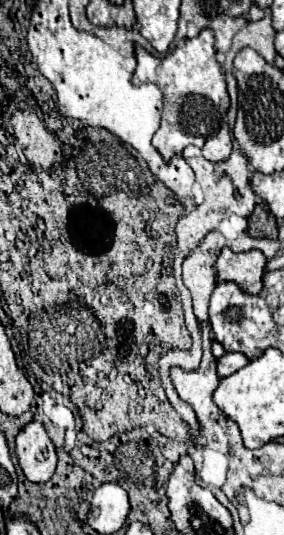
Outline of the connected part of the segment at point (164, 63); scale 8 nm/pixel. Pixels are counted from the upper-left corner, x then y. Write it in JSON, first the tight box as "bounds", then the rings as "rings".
{"bounds":[134,28,230,162],"rings":[[[204,28],[196,38],[186,40],[184,46],[178,46],[174,52],[166,54],[164,58],[150,56],[146,50],[138,46],[136,60],[138,60],[138,66],[134,70],[134,80],[154,82],[156,86],[160,86],[164,94],[162,124],[158,132],[154,134],[152,144],[158,148],[158,152],[164,156],[166,162],[174,154],[182,154],[182,150],[188,144],[202,148],[204,142],[196,142],[196,140],[206,140],[214,136],[230,106],[226,78],[224,78],[222,66],[216,60],[214,32],[210,28]]]}

